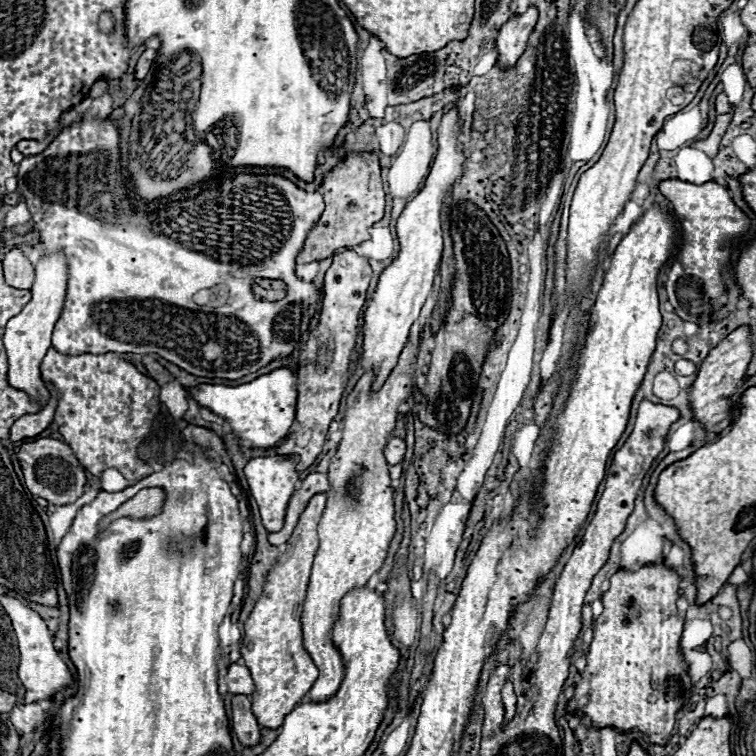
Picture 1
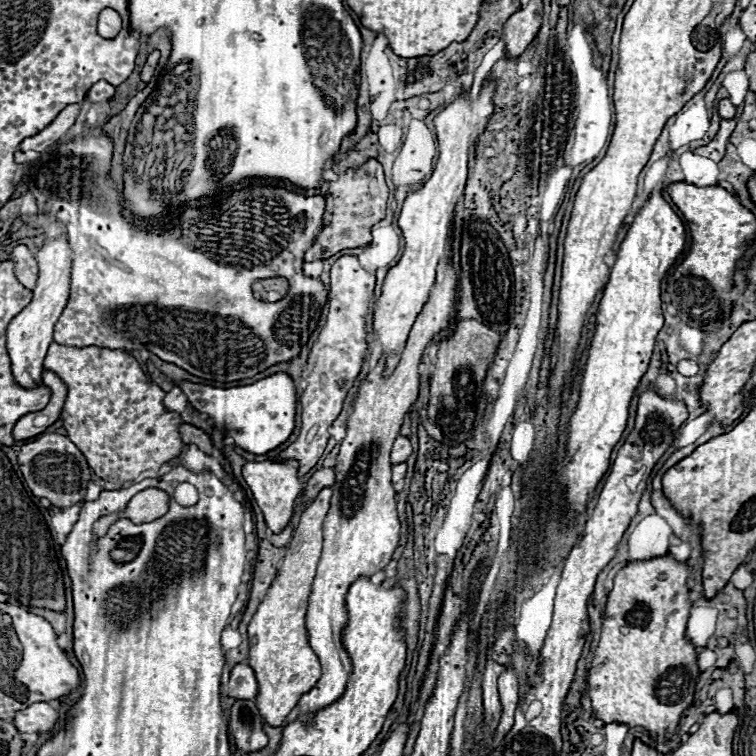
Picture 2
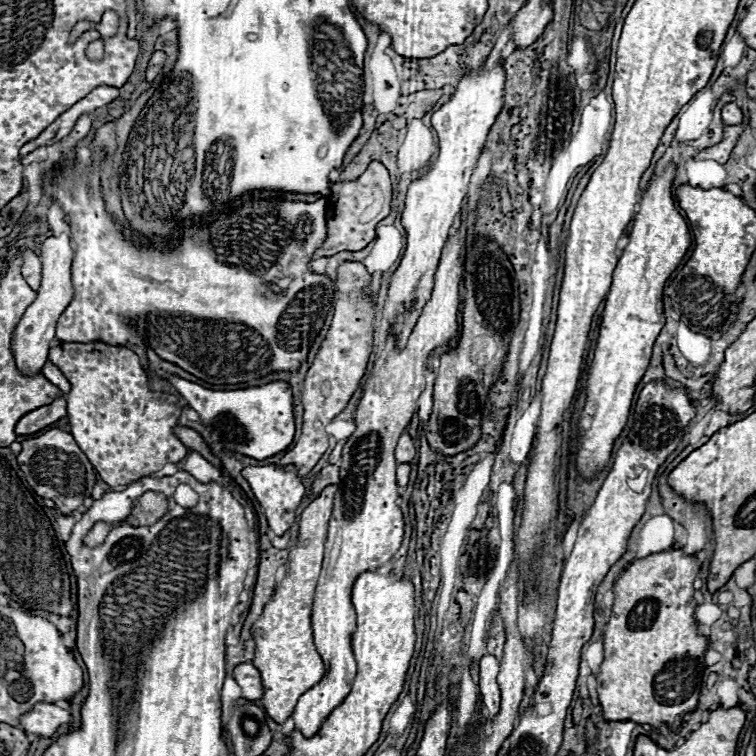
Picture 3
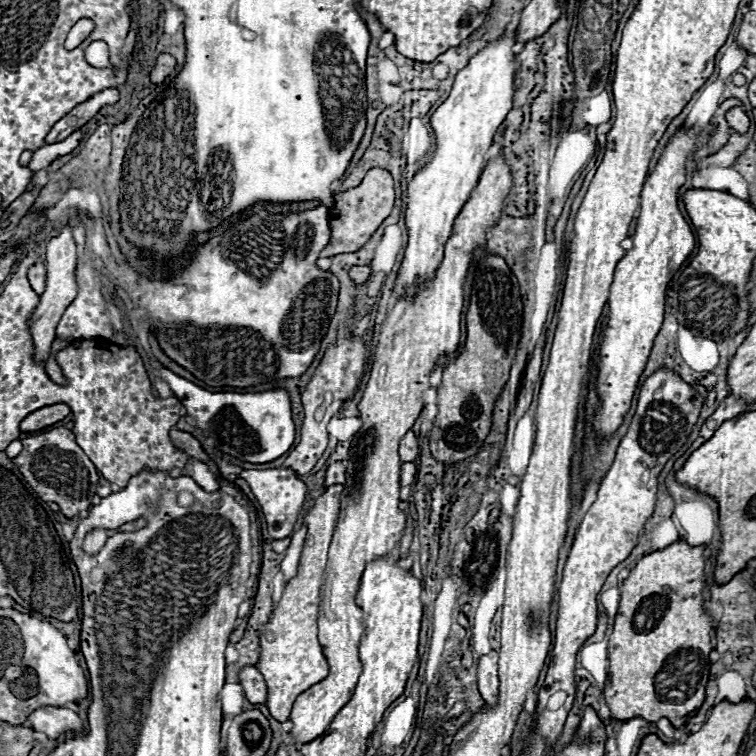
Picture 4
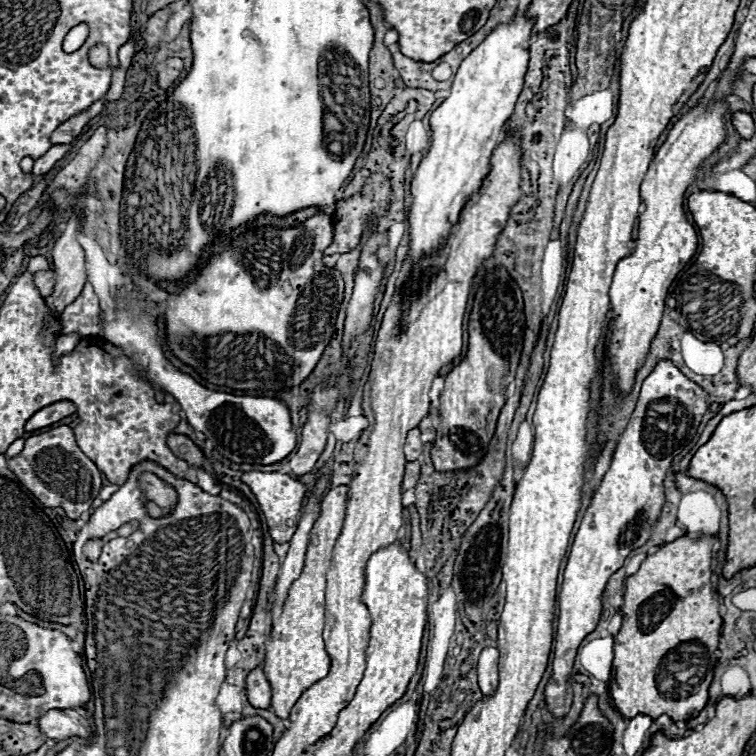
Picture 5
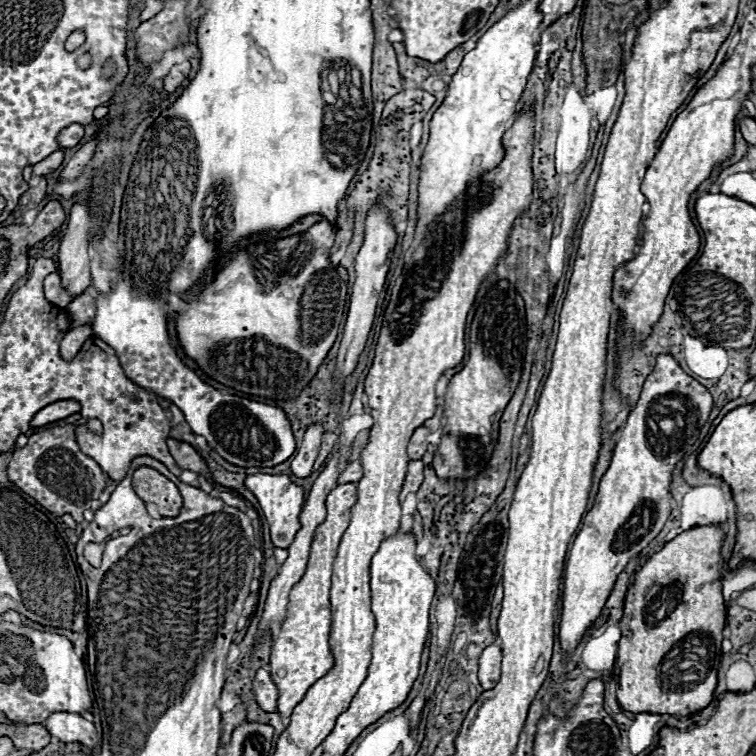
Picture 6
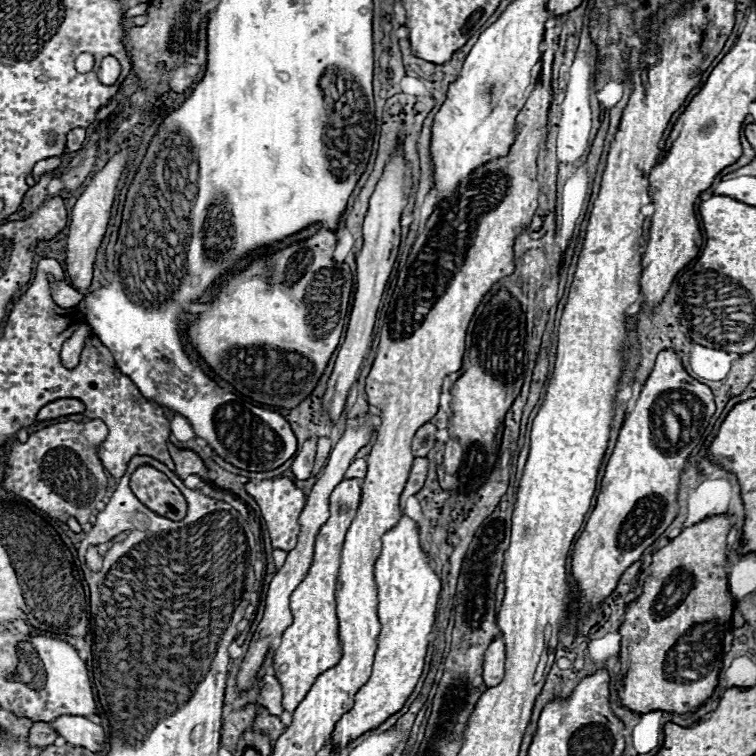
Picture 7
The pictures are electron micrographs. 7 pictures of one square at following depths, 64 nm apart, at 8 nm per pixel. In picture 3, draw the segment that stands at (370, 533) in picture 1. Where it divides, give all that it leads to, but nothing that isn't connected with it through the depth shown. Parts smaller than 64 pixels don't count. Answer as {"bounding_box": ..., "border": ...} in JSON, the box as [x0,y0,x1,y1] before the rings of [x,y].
{"bounding_box":[292,202,478,738],"border":[[[478,202],[456,218],[456,224],[450,230],[450,238],[442,250],[440,266],[436,270],[434,290],[418,322],[412,328],[412,334],[406,346],[400,350],[396,346],[396,336],[388,334],[384,348],[374,362],[372,374],[364,384],[362,398],[356,408],[356,430],[348,438],[342,450],[340,462],[340,490],[334,498],[334,512],[328,526],[326,554],[322,562],[320,580],[316,586],[314,608],[312,608],[312,628],[314,642],[322,654],[326,674],[324,678],[304,692],[292,712],[296,730],[306,738],[314,736],[330,712],[344,702],[350,694],[354,676],[356,676],[356,658],[352,650],[352,636],[356,632],[356,610],[352,606],[352,588],[362,574],[362,570],[376,570],[384,566],[400,548],[404,536],[404,516],[396,504],[398,486],[396,486],[396,458],[394,448],[398,438],[404,434],[412,416],[418,412],[418,396],[426,386],[426,366],[428,356],[438,346],[450,346],[458,336],[458,306],[460,306],[460,282],[464,272],[466,256],[466,236],[468,228],[474,228],[478,218]]]}

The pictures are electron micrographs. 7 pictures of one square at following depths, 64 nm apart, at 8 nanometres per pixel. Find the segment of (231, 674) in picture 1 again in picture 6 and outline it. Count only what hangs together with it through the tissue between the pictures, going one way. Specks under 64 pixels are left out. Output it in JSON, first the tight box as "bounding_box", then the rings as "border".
{"bounding_box":[254,668,278,712],"border":[[[260,668],[256,678],[254,678],[254,694],[256,694],[256,702],[260,704],[262,710],[278,712],[278,706],[276,706],[276,702],[278,702],[278,688],[276,688],[272,676],[264,668]]]}

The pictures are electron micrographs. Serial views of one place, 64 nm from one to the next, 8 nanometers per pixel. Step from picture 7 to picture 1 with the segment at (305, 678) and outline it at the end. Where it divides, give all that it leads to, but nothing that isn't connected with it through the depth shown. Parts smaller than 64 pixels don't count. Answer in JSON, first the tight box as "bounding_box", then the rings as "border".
{"bounding_box":[240,492,326,728],"border":[[[326,492],[316,494],[308,502],[306,510],[298,520],[296,530],[286,542],[286,552],[270,570],[268,580],[264,584],[264,592],[244,624],[244,640],[240,654],[254,678],[256,690],[252,694],[252,710],[260,726],[264,728],[280,728],[286,714],[290,714],[290,710],[296,708],[296,704],[318,678],[318,668],[302,644],[300,616],[312,574],[314,556],[318,552],[318,522],[322,518],[324,508]]]}

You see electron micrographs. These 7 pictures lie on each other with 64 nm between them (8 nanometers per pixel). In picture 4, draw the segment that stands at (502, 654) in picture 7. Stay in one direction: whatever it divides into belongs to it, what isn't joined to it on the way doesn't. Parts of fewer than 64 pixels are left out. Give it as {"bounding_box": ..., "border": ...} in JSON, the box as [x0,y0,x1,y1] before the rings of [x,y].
{"bounding_box":[478,650,498,706],"border":[[[492,650],[484,656],[480,656],[478,660],[478,688],[482,698],[486,700],[486,704],[494,706],[494,702],[498,702],[498,652]]]}

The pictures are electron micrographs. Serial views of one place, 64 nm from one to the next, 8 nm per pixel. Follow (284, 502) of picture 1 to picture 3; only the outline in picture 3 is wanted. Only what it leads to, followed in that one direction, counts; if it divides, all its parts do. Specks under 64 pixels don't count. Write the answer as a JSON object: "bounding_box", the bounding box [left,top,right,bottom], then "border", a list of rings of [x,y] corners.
{"bounding_box":[242,464,306,536],"border":[[[272,464],[270,466],[248,466],[242,470],[242,476],[248,480],[256,500],[264,508],[270,530],[276,536],[284,536],[296,520],[296,508],[306,490],[296,474],[296,468],[284,468],[284,466],[272,466]]]}

